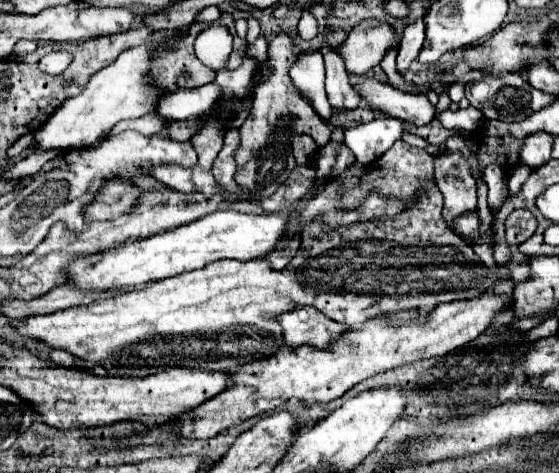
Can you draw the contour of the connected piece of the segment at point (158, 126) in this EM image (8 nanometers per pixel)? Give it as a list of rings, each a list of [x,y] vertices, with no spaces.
[[[157,112],[146,114],[138,119],[122,120],[112,132],[122,132],[122,130],[134,130],[146,136],[153,136],[162,130],[165,121]]]

